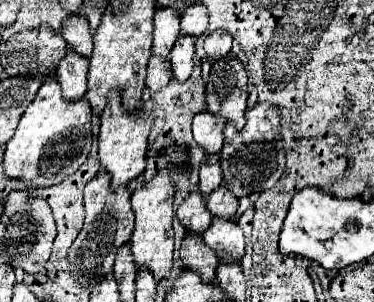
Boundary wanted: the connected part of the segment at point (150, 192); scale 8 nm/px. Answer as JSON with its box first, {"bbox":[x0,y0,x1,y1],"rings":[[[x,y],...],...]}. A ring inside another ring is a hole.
{"bbox":[130,170,174,282],"rings":[[[168,170],[158,174],[152,182],[142,188],[136,188],[132,194],[132,210],[136,216],[136,228],[132,232],[130,250],[136,264],[136,270],[148,270],[154,274],[156,282],[166,282],[172,270],[172,250],[174,250],[174,230],[172,230],[172,200],[174,200],[174,184],[168,178]]]}

